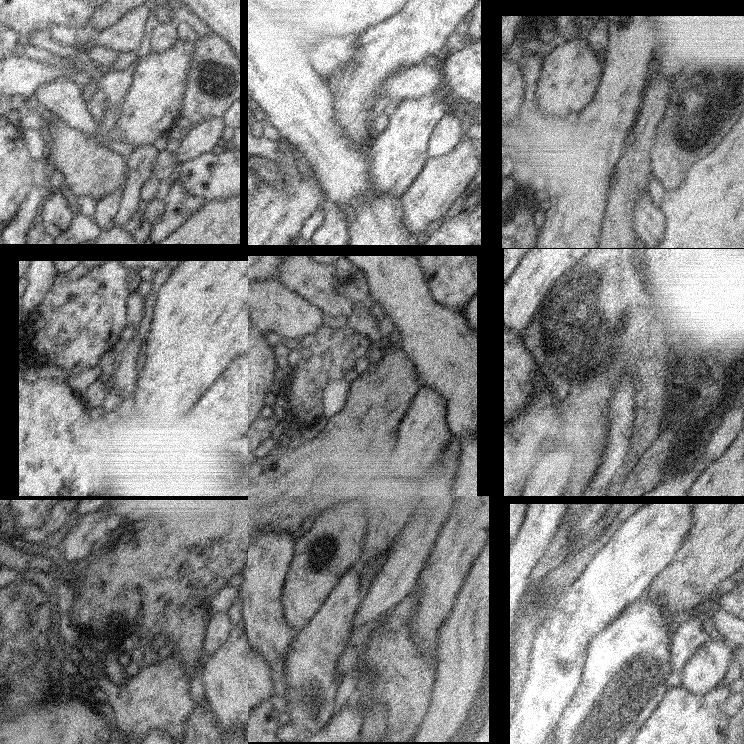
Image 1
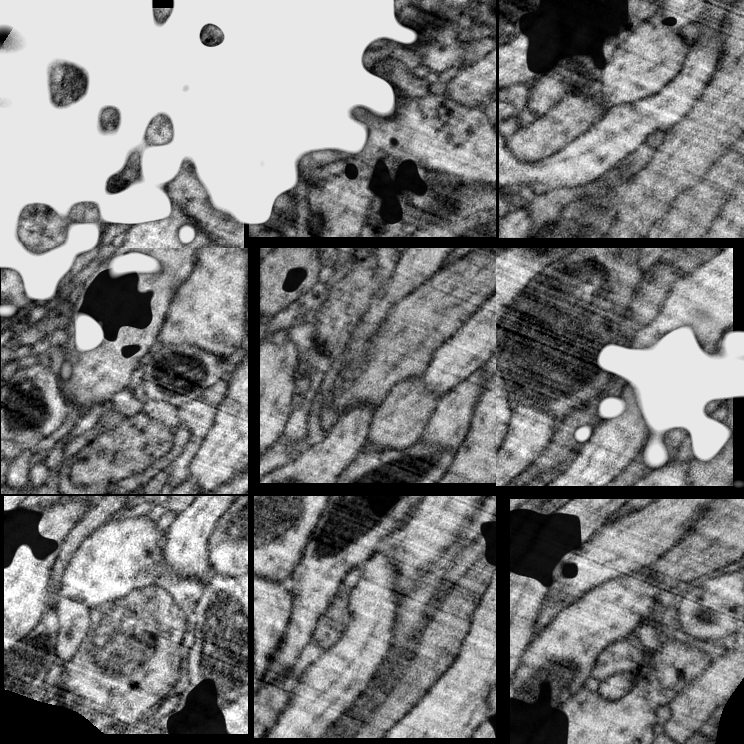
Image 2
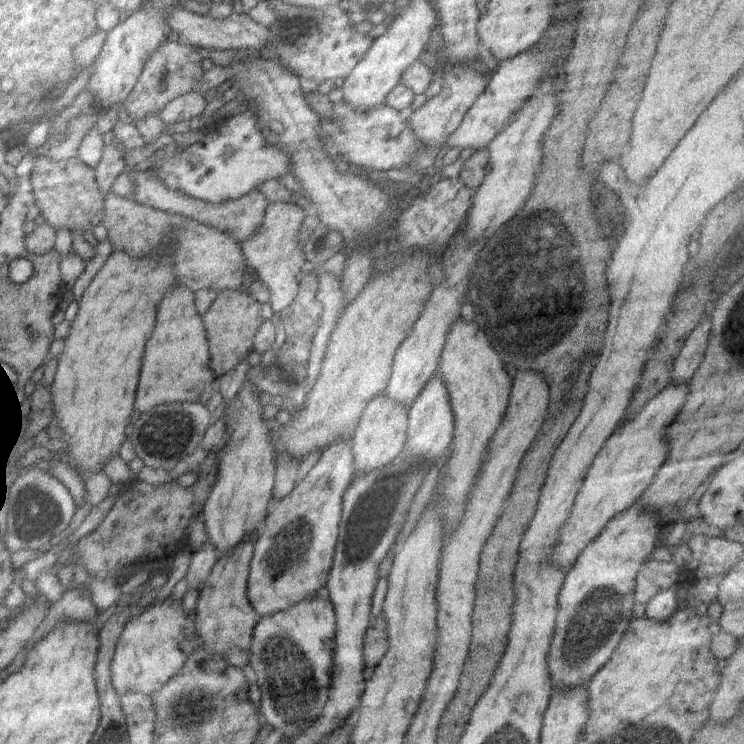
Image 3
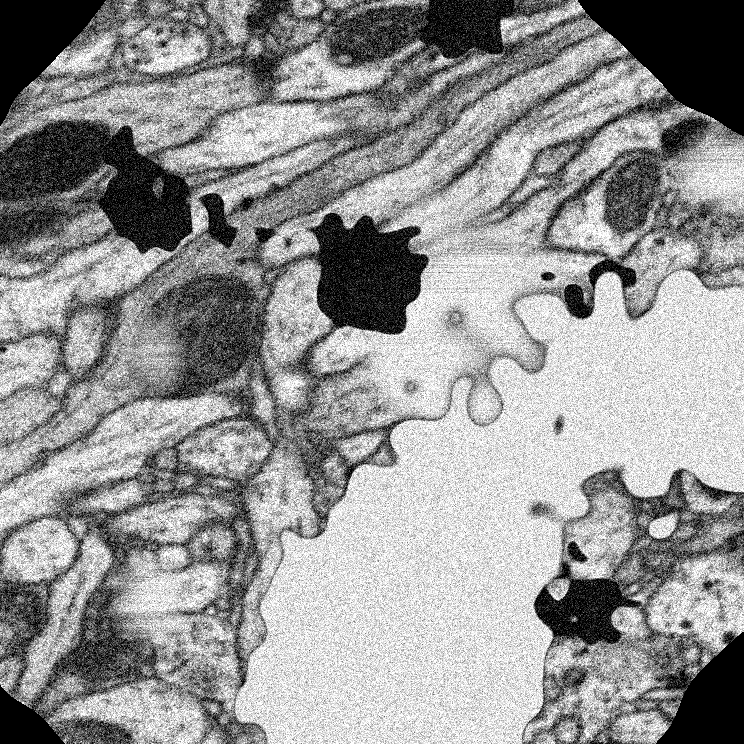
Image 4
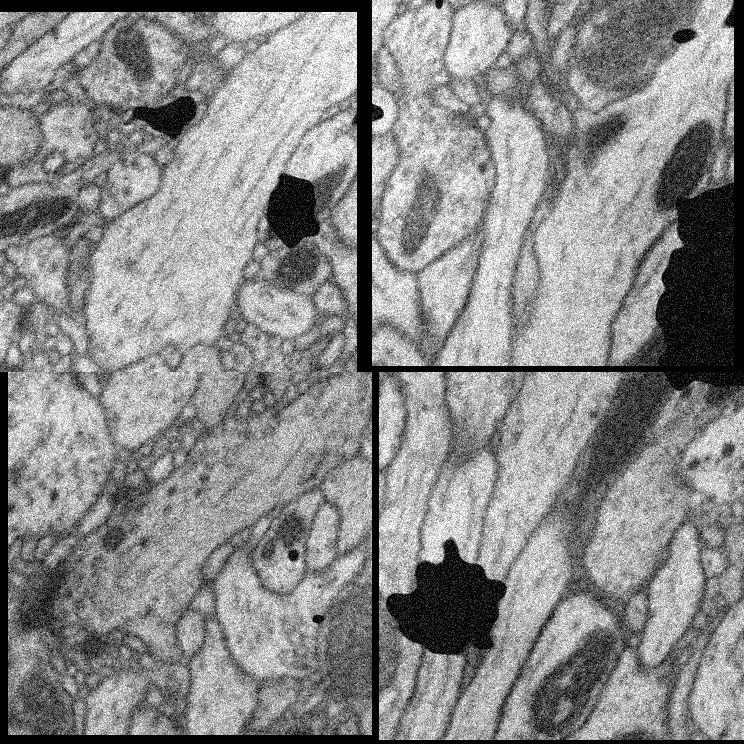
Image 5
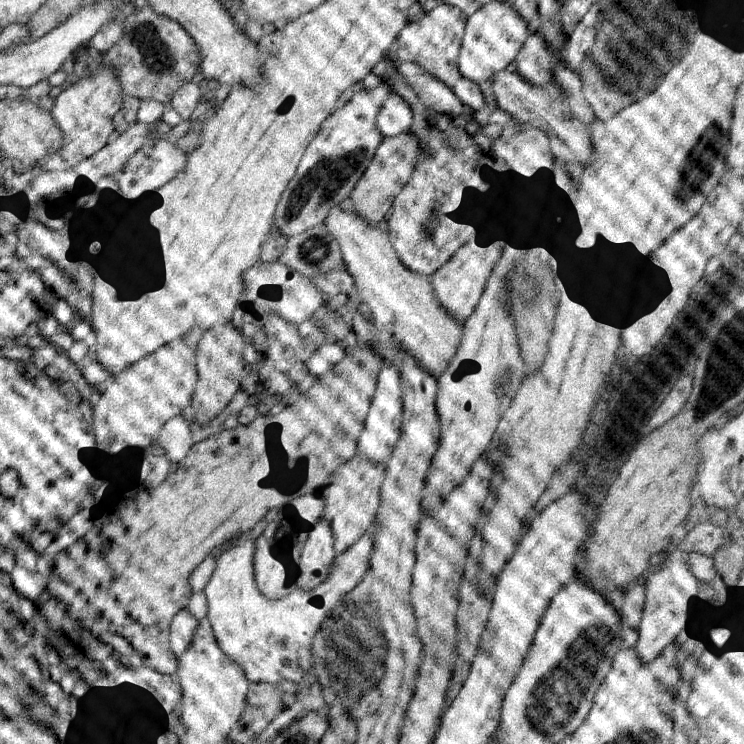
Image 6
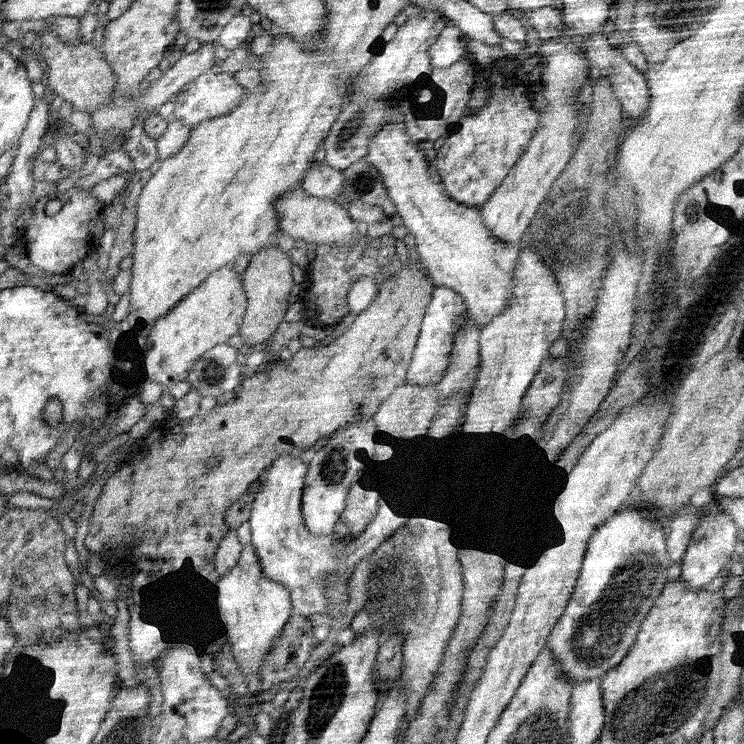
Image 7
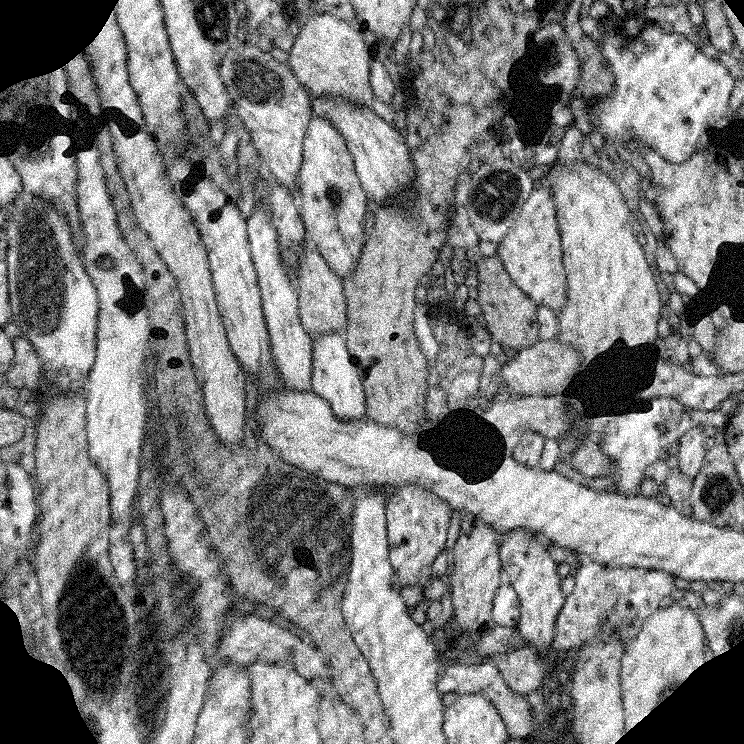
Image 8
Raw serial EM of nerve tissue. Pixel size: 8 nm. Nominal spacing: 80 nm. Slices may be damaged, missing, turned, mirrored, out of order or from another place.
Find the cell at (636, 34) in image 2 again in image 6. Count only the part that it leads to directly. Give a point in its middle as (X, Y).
(495, 34)

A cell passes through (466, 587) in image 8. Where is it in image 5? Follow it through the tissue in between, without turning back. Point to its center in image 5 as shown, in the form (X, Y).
(352, 218)

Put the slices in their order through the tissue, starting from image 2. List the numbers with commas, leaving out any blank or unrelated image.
2, 3, 4, 8, 1, 7, 6, 5

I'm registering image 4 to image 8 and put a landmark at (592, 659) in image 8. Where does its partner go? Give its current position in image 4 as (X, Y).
(142, 650)

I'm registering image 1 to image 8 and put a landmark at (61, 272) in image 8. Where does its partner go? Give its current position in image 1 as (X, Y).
(603, 685)

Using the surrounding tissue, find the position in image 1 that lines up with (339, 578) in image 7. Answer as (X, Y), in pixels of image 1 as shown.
(316, 665)

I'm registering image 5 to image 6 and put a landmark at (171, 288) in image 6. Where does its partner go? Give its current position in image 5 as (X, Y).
(155, 300)

